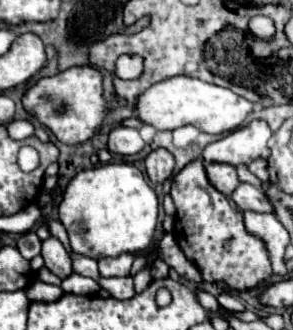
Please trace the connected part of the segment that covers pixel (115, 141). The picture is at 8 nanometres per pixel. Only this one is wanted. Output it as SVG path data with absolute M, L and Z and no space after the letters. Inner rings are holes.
M115 127L109 133L109 151L119 155L135 155L143 149L143 139L137 129L131 127Z

